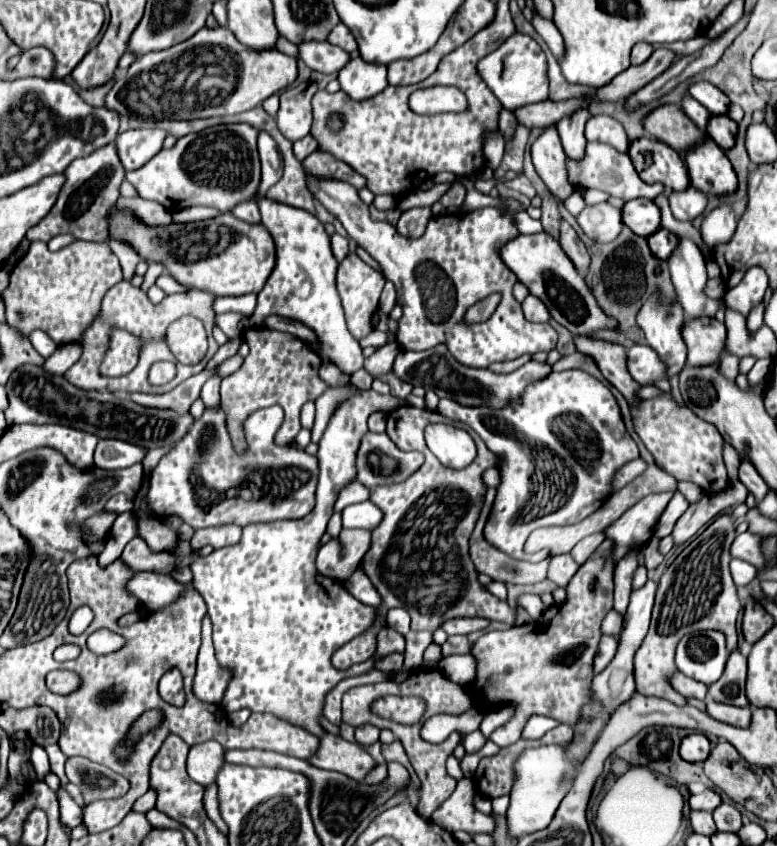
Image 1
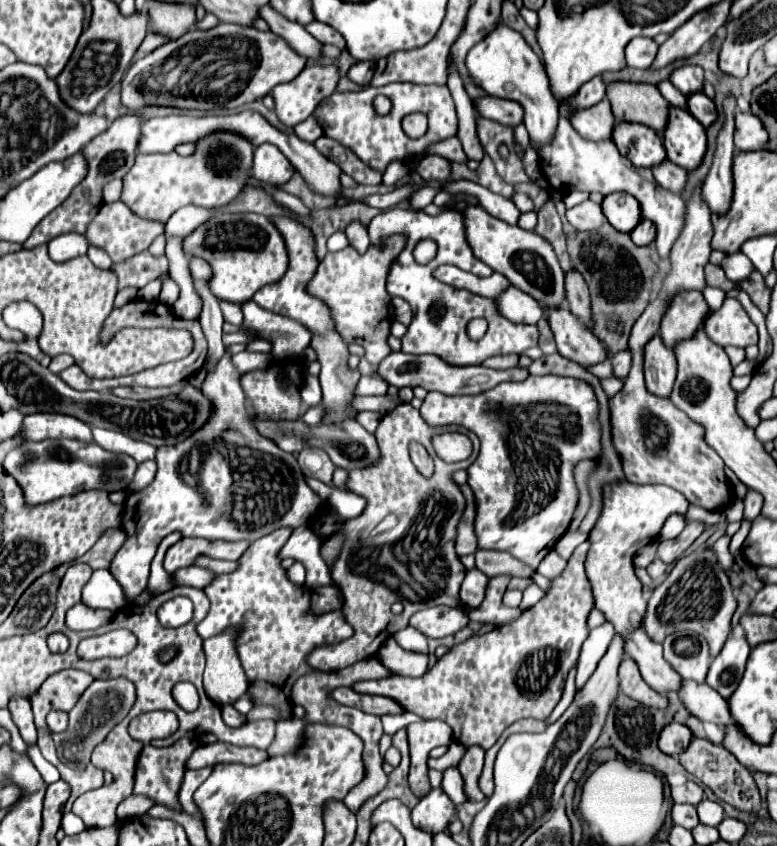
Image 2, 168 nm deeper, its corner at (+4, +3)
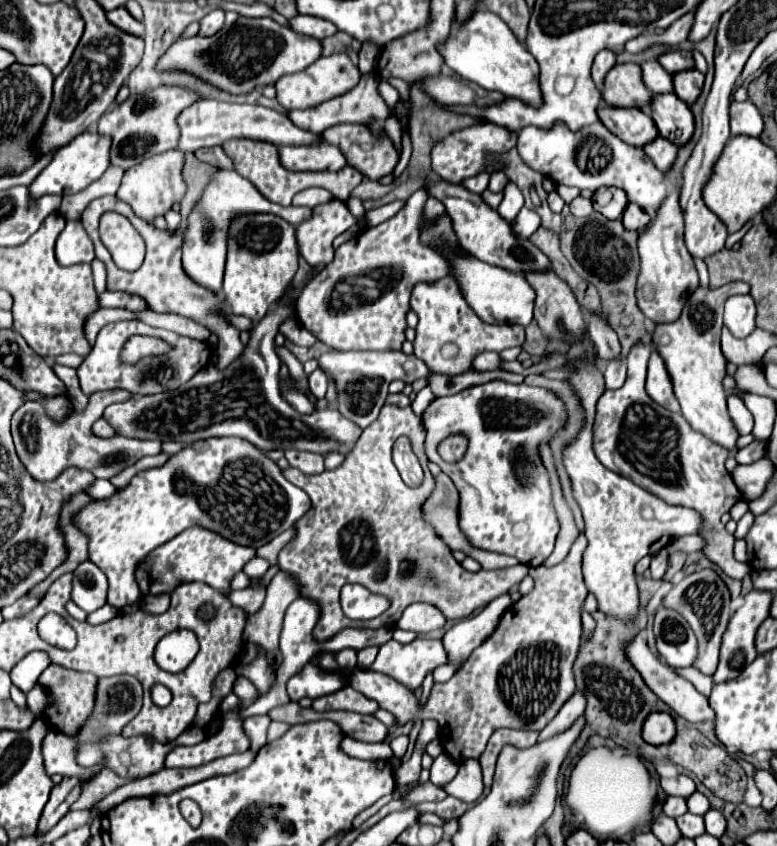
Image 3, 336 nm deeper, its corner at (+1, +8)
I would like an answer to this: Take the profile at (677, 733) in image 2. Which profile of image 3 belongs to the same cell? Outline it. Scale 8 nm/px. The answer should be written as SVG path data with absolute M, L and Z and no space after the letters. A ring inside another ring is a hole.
M653 712L643 720L641 736L647 744L653 746L669 744L671 738L675 736L675 722L667 712Z

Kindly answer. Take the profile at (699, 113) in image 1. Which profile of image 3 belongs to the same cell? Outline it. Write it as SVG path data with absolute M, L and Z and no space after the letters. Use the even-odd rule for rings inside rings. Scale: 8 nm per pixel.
M641 62L641 74L643 74L643 84L647 86L647 90L651 90L653 94L663 94L667 90L673 92L671 86L671 74L667 74L663 70L663 66L659 66L659 62Z

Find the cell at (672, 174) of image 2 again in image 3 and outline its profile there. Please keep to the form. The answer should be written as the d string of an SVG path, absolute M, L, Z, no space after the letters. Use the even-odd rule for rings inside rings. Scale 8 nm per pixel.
M657 136L655 140L651 140L649 144L643 146L643 150L647 152L647 156L655 162L655 166L661 170L661 172L667 172L677 156L677 146L663 138L663 136Z

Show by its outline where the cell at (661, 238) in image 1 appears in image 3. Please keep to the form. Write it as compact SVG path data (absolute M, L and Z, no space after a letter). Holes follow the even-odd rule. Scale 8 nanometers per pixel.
M629 202L623 210L623 216L621 216L621 222L623 226L627 226L627 230L643 230L647 224L649 224L651 216L645 214L637 204Z

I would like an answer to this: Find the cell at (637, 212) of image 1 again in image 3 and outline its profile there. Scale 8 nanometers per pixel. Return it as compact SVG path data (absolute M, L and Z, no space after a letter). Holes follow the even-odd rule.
M599 188L593 192L591 196L591 202L593 202L593 208L597 212L601 212L605 218L609 220L619 220L621 214L623 214L623 206L627 206L627 196L623 194L623 190L619 188Z

